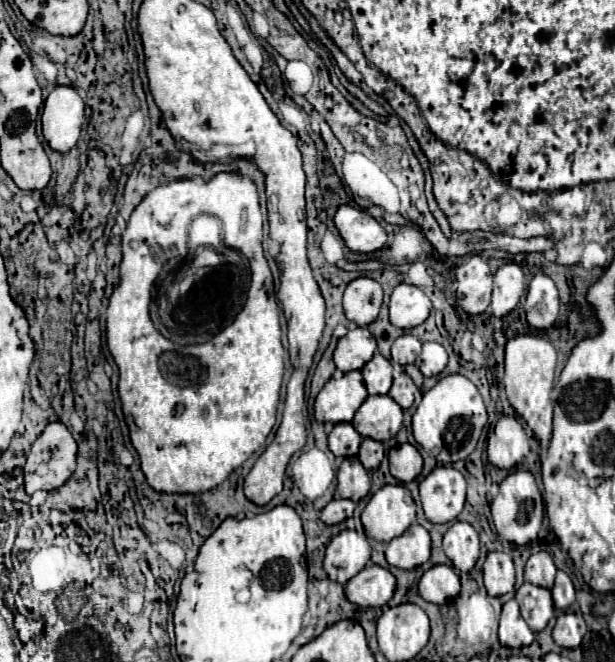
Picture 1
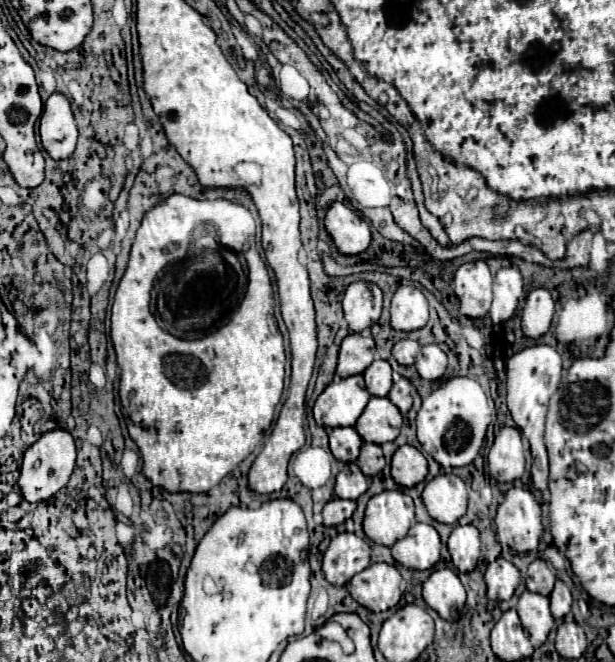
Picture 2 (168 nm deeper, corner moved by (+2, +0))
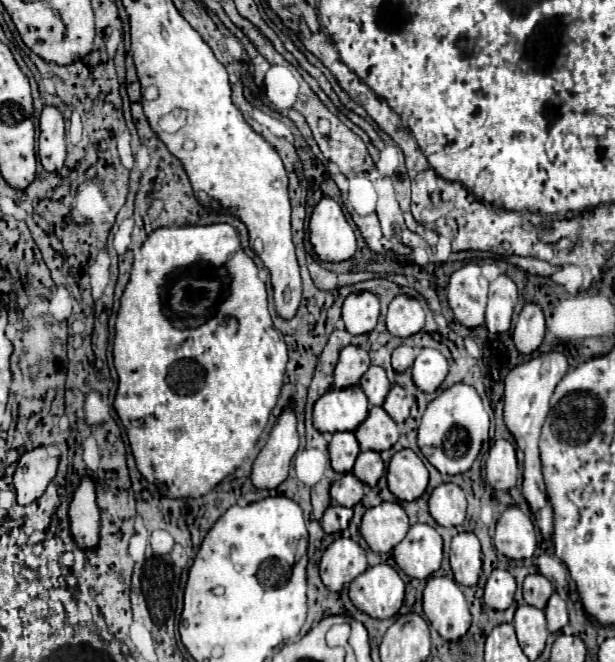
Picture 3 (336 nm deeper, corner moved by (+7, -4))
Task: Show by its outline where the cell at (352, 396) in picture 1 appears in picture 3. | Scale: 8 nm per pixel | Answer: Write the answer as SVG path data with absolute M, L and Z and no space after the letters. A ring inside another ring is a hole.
M360 385L352 387L332 387L328 393L324 393L316 403L314 403L314 425L322 433L336 433L336 431L354 431L366 417L368 417L368 399L364 397L364 391Z

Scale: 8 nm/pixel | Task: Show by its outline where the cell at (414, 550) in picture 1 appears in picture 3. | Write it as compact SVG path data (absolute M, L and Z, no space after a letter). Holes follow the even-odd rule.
M412 525L404 541L392 549L396 565L416 579L428 579L442 563L442 537L430 525Z

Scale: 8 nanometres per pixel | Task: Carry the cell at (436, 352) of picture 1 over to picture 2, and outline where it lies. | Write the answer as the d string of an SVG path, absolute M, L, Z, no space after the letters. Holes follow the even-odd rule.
M425 345L417 355L415 367L419 375L427 381L437 381L443 377L447 367L447 355L437 345Z

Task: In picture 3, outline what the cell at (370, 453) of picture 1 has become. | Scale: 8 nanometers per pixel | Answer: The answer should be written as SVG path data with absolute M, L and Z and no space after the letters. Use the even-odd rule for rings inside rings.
M362 451L360 457L356 459L354 463L354 469L352 473L366 485L374 487L378 483L378 479L382 477L384 473L384 463L380 459L380 453L378 451Z

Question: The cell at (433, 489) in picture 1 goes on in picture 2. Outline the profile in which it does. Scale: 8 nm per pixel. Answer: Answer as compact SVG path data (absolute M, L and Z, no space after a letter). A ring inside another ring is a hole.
M453 473L439 475L427 483L423 503L435 521L453 525L467 511L467 487Z

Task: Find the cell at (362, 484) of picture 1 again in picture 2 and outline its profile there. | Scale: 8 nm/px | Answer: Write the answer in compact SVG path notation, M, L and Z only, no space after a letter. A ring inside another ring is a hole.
M347 463L345 469L337 475L335 483L335 495L339 499L359 499L367 491L367 477L361 473L361 469L355 463Z

